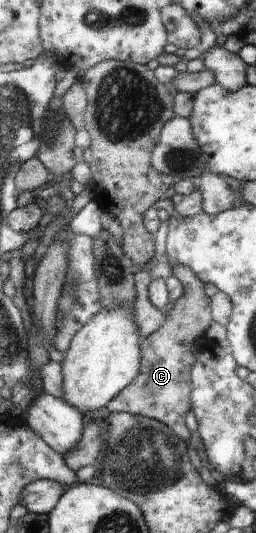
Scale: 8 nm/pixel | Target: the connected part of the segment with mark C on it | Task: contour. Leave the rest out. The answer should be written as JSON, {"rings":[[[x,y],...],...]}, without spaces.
{"rings":[[[178,264],[172,268],[173,276],[180,280],[183,294],[166,311],[166,322],[141,342],[141,372],[121,394],[114,396],[106,408],[110,412],[124,412],[150,417],[168,426],[188,442],[191,432],[185,424],[190,408],[190,372],[197,358],[192,352],[192,342],[206,333],[213,321],[210,312],[211,298],[205,293],[205,283],[188,266]]]}

